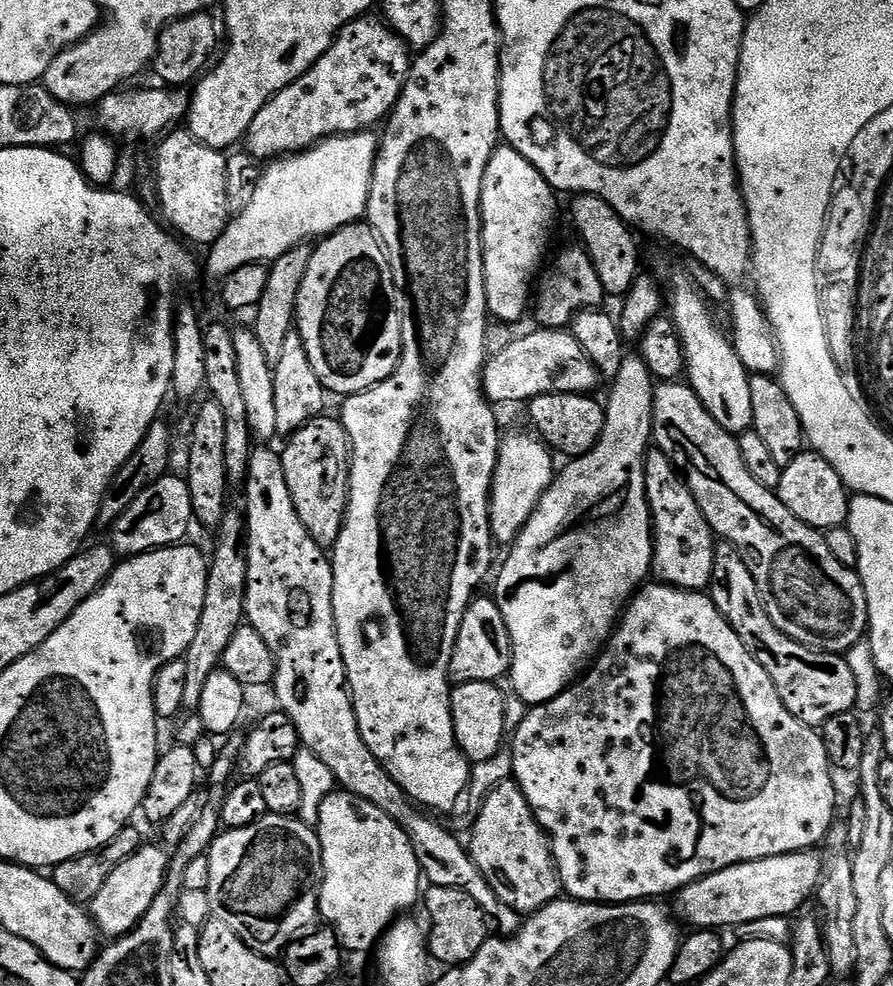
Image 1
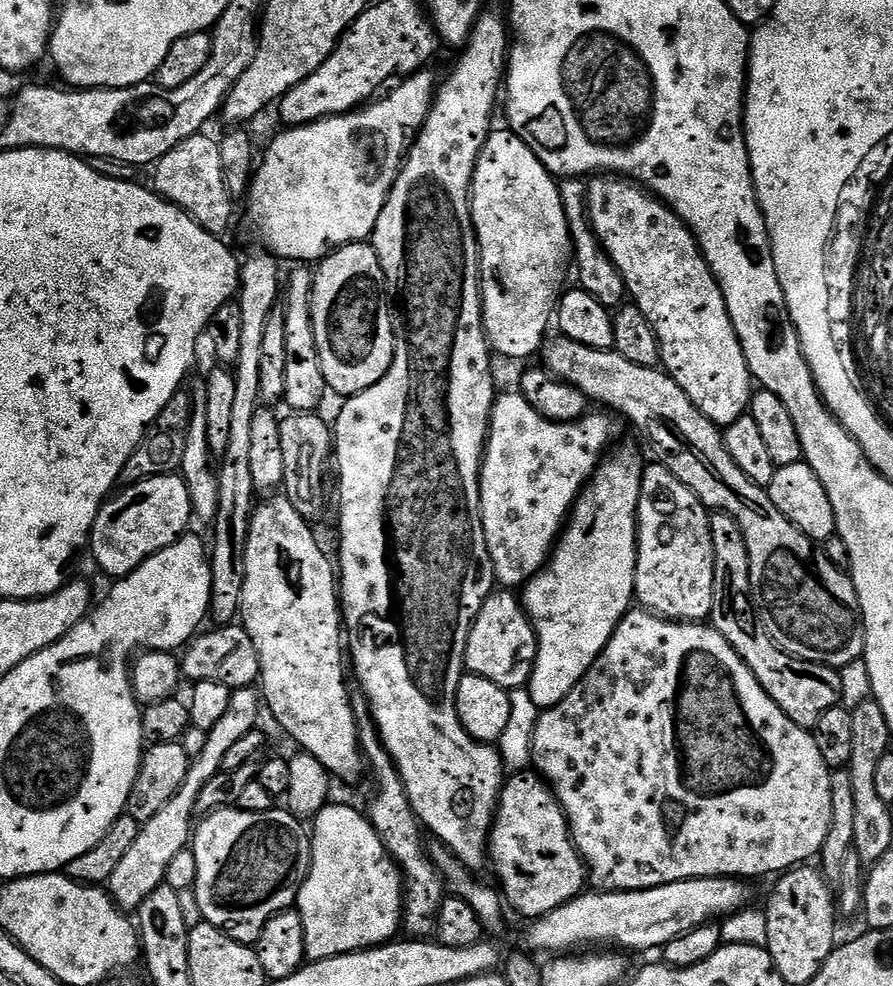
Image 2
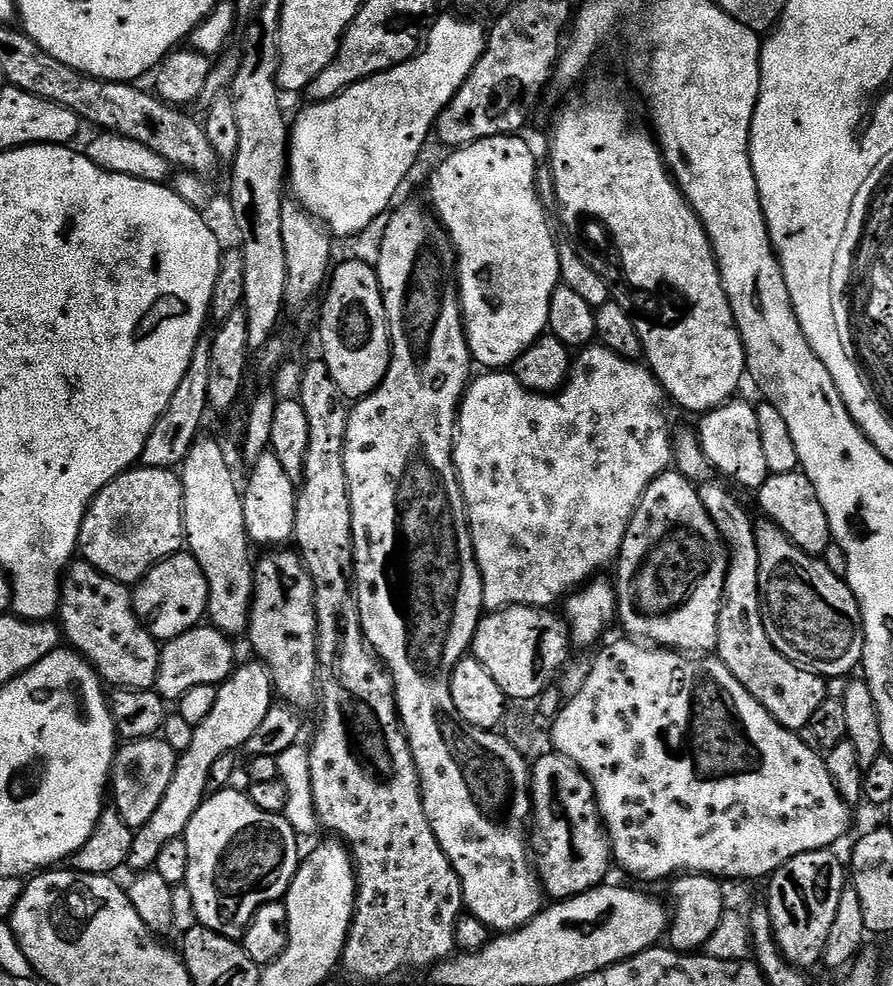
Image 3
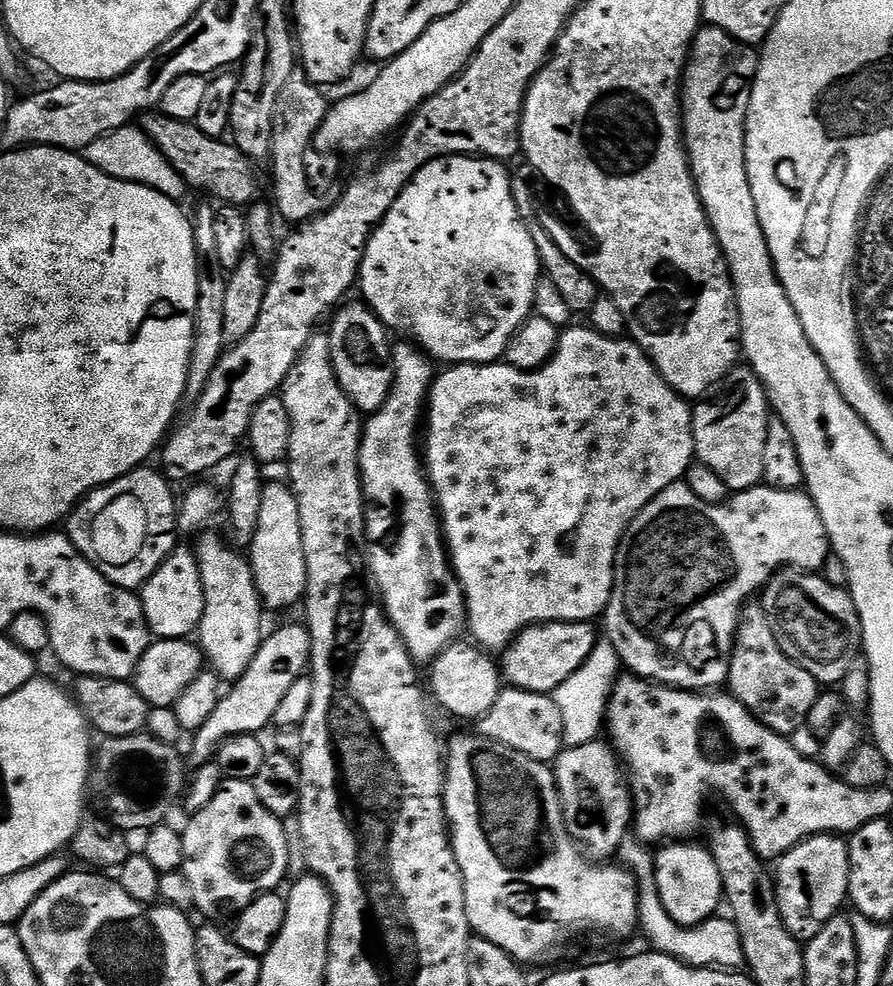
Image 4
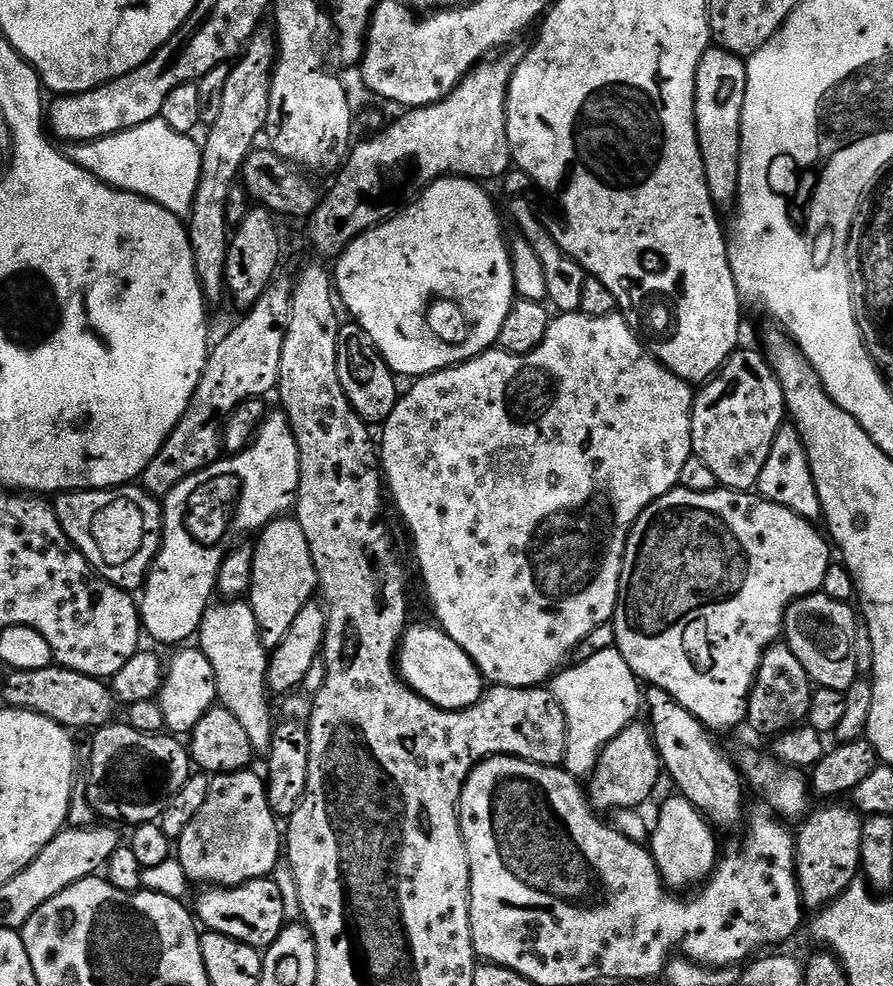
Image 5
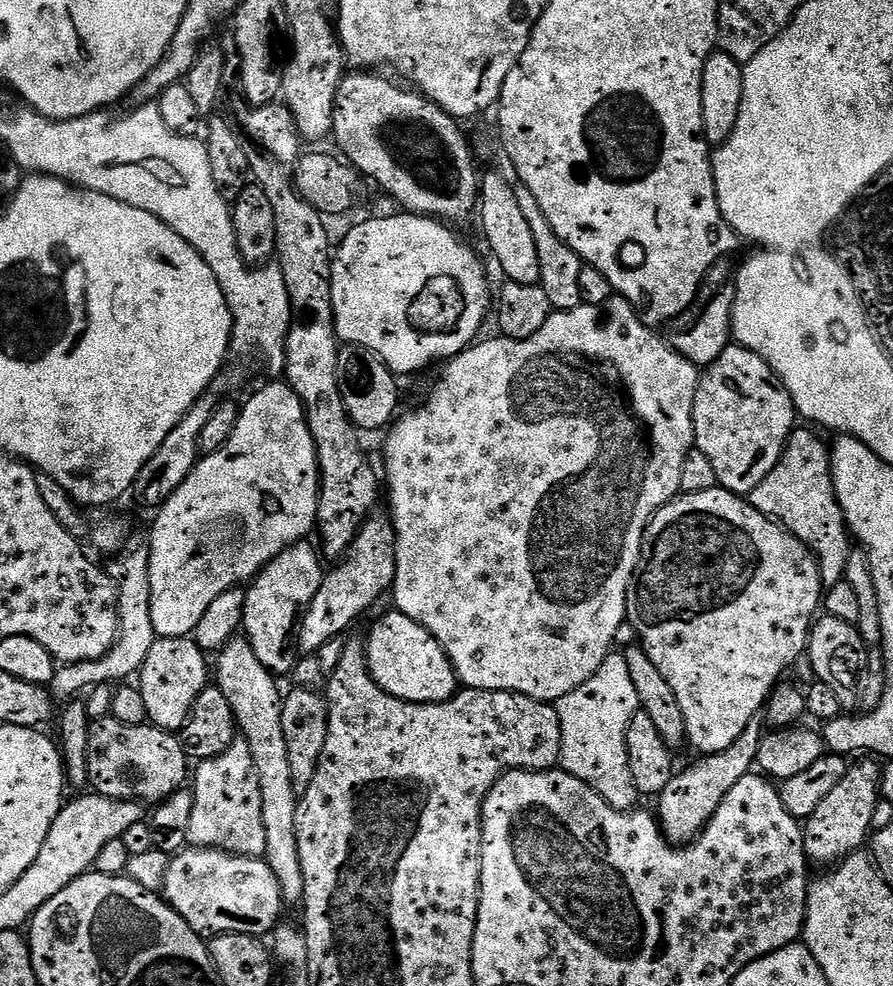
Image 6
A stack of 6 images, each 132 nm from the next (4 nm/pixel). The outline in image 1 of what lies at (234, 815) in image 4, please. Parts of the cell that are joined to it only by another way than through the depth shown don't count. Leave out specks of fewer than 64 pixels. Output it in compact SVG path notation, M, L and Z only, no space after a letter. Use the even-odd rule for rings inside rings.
M269 814L250 826L221 831L206 855L210 862L206 894L210 898L212 916L226 922L226 926L230 926L230 930L234 930L234 934L238 934L238 938L258 954L279 957L290 941L317 923L320 879L324 876L320 838L315 828L306 826L296 816Z

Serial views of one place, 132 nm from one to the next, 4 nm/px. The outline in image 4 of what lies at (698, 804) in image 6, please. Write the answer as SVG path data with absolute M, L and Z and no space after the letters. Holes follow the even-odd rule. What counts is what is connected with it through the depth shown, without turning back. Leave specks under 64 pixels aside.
M668 842L659 849L661 852L655 853L660 905L664 907L666 914L670 914L670 918L674 918L674 922L678 922L683 928L693 928L711 920L721 911L720 904L722 908L724 900L724 879L718 870L718 862L714 862L711 851L703 843L692 843L696 842Z

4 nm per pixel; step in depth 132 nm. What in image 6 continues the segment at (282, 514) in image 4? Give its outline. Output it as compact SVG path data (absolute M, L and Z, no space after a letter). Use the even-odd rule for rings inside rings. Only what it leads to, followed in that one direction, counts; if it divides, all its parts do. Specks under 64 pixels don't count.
M301 542L282 550L282 554L278 554L278 558L268 563L247 585L244 593L243 635L250 642L254 654L258 654L258 662L280 678L296 664L297 653L288 652L288 647L291 644L293 647L302 614L310 606L314 594L318 594L318 586L322 586L326 575L326 568L320 565L321 553L313 544Z

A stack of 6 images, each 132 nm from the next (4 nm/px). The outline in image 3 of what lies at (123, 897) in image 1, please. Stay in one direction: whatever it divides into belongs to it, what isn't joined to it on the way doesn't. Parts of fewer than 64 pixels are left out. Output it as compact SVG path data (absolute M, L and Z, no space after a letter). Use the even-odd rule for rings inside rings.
M241 663L231 678L217 687L214 710L206 714L202 723L195 725L190 750L179 753L174 778L170 778L170 786L166 789L158 810L154 810L154 818L150 818L146 826L135 829L134 846L130 846L130 858L127 862L127 867L132 868L133 873L155 869L158 854L162 854L162 846L166 846L166 842L183 837L190 818L194 818L194 814L203 806L209 795L208 779L214 762L218 762L222 754L233 754L243 749L267 712L273 708L272 676L263 663L255 663Z

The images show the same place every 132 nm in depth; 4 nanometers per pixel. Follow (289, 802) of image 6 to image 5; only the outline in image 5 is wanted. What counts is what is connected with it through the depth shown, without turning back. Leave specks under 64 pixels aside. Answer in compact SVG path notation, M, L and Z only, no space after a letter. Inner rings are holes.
M247 599L224 600L219 603L213 603L204 612L198 633L198 647L206 654L206 658L210 658L210 666L214 666L219 707L230 710L230 714L238 718L250 738L253 753L264 754L272 741L274 727L274 708L268 705L270 652L260 641L258 622Z

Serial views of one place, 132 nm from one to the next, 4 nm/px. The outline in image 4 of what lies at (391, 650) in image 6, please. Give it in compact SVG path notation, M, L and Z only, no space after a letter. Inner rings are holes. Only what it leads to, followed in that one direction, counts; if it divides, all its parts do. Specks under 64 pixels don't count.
M457 642L441 652L430 665L432 671L432 692L436 700L452 716L475 722L485 716L494 706L502 691L502 672L491 660L489 653L475 643Z

